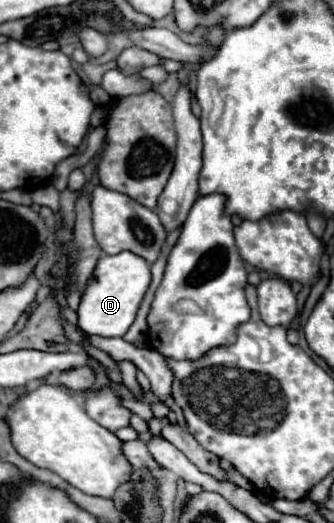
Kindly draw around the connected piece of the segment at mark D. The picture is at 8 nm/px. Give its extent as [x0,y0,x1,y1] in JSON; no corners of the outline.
[79,252,151,336]

